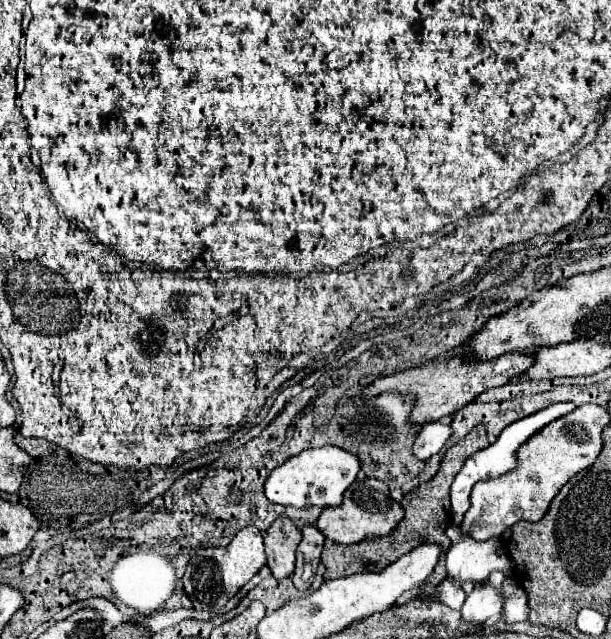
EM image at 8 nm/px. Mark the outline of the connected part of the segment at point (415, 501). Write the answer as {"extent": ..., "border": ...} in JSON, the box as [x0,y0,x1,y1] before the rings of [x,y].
{"extent":[322,425,488,585],"border":[[[482,425],[474,427],[472,433],[466,435],[466,439],[462,439],[460,443],[456,443],[454,447],[448,449],[438,473],[422,483],[420,487],[412,489],[410,493],[404,495],[402,499],[402,507],[404,507],[404,521],[396,527],[394,533],[390,533],[388,537],[378,537],[378,539],[368,539],[362,543],[354,543],[354,545],[334,545],[334,547],[326,547],[322,551],[322,563],[326,567],[324,579],[338,579],[338,577],[348,577],[366,569],[384,569],[386,565],[394,563],[396,559],[400,559],[404,553],[408,553],[410,549],[414,549],[416,545],[422,543],[436,543],[442,547],[442,557],[438,559],[438,565],[434,567],[434,573],[424,581],[430,585],[438,585],[444,577],[446,577],[446,553],[444,549],[450,547],[450,539],[446,535],[446,527],[450,523],[450,485],[456,477],[456,473],[462,469],[462,465],[466,463],[466,459],[470,455],[474,455],[480,449],[486,449],[488,437],[486,437],[486,429]]]}

